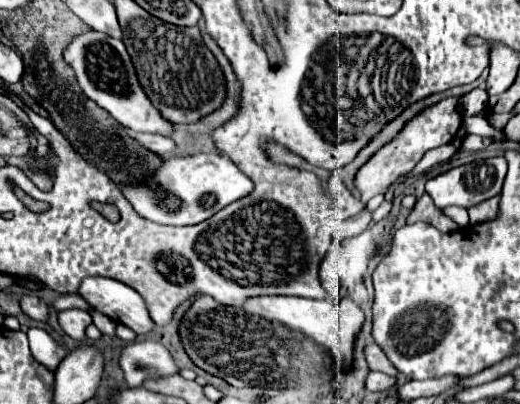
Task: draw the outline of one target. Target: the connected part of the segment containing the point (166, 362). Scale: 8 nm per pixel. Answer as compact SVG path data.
M142 340L142 342L134 342L130 346L124 346L120 350L118 362L120 362L120 368L124 370L126 386L140 386L148 378L166 378L166 376L174 376L180 372L174 358L170 356L170 352L156 340Z

